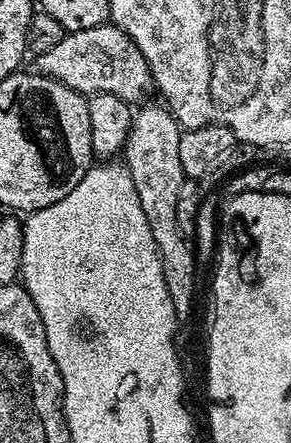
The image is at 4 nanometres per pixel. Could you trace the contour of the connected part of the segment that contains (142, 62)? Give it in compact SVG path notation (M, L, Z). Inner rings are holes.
M106 24L95 28L83 28L82 30L71 30L65 33L63 40L55 44L48 52L36 55L36 73L45 74L49 78L59 80L67 84L75 92L86 96L95 94L114 94L119 100L130 104L141 104L146 101L145 93L154 89L153 73L149 70L147 60L143 58L143 52L135 46L135 40L127 36L118 26Z

